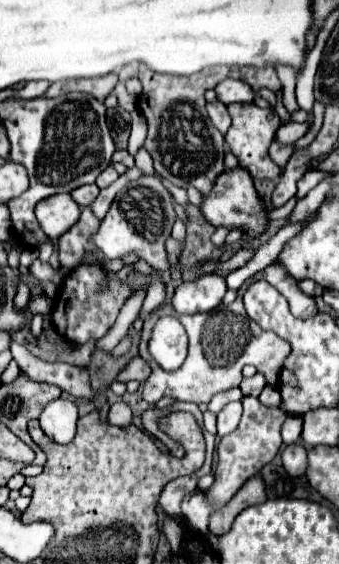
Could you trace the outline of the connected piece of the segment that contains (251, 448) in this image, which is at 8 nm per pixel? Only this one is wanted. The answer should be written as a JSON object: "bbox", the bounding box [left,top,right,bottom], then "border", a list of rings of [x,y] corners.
{"bbox":[205,397,287,509],"border":[[[243,397],[243,417],[239,427],[225,435],[219,441],[217,447],[217,469],[215,469],[215,483],[211,489],[205,491],[205,495],[209,497],[209,501],[215,505],[215,509],[219,509],[221,505],[225,505],[241,487],[247,479],[251,479],[253,475],[257,475],[263,465],[267,465],[281,449],[283,441],[281,441],[281,425],[285,423],[287,413],[281,411],[279,407],[265,407],[259,403],[259,399],[255,397]]]}

